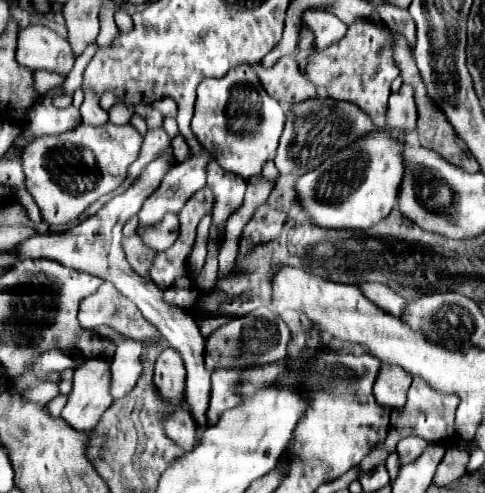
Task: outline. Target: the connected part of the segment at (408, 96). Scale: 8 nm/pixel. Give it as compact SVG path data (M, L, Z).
M403 85L399 93L389 97L387 125L389 129L401 133L413 133L417 129L417 107L413 101L413 89L409 89L409 85Z

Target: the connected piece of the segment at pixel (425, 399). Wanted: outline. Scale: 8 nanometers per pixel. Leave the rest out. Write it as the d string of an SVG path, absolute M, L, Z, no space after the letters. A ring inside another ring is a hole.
M417 377L413 379L413 385L409 389L409 401L405 407L401 409L393 409L391 413L391 429L389 435L385 439L385 443L377 445L377 449L373 449L373 453L369 453L369 457L365 457L365 461L361 461L361 471L369 471L375 465L379 465L381 461L385 461L387 453L395 449L397 441L409 435L417 435L417 437L425 437L425 439L433 439L433 441L441 441L441 439L449 439L455 435L453 429L453 419L455 419L455 411L457 411L457 401L459 397L453 393L437 393L433 389L429 389L429 385L425 385L425 381L417 381Z

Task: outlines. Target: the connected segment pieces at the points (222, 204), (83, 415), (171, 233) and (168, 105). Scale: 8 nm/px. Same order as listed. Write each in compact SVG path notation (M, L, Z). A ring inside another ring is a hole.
M209 161L207 165L207 185L215 195L213 203L213 225L219 227L235 209L243 205L243 197L247 191L247 181L231 171L219 167L217 161Z
M99 355L75 369L73 389L61 417L77 431L91 431L111 405L111 363Z
M167 213L159 225L147 227L141 233L141 239L155 251L169 249L177 237L179 237L179 215L177 213Z
M164 98L152 104L154 108L159 110L163 116L176 117L178 113L178 105L171 98Z

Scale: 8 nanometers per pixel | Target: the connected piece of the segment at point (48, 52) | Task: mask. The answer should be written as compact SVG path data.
M31 25L19 31L17 61L31 71L47 69L67 75L73 69L75 55L67 39L43 25Z

